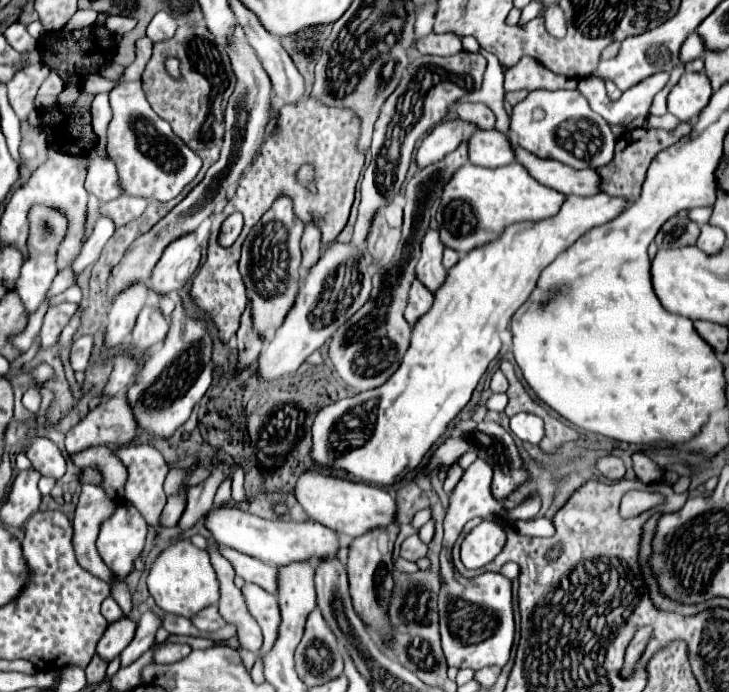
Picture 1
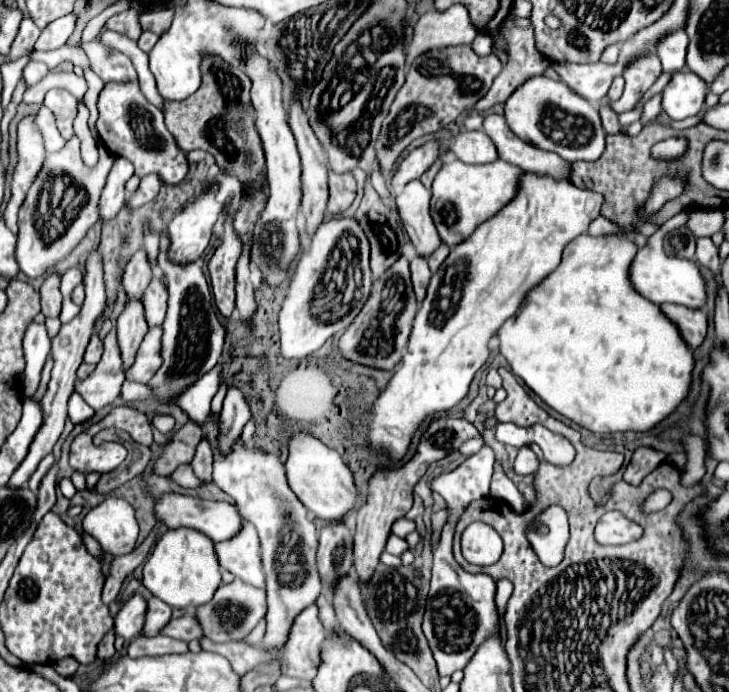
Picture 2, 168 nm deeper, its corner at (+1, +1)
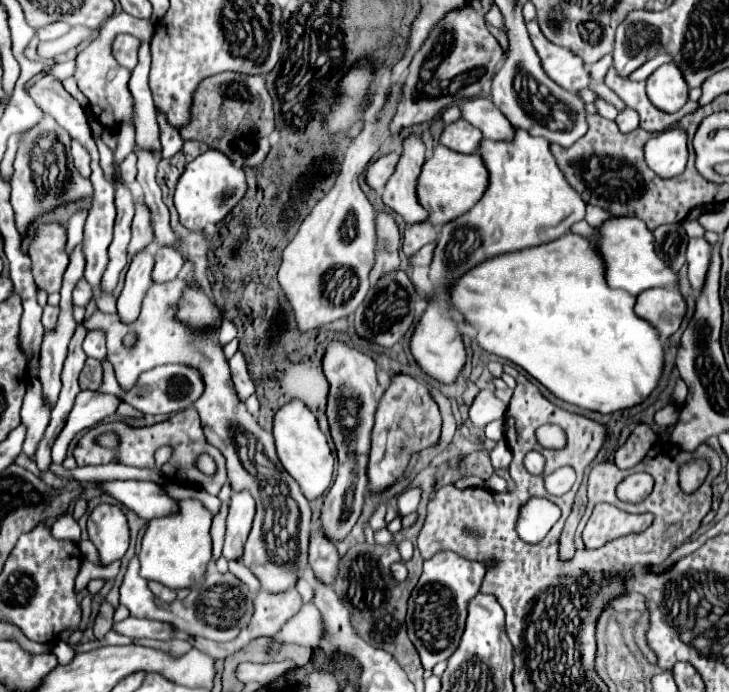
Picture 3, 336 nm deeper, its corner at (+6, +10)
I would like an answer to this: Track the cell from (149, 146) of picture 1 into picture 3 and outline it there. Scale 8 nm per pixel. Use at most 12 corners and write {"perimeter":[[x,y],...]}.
{"perimeter":[[120,12],[78,56],[74,78],[96,120],[132,122],[130,70],[112,36],[152,39],[152,20]]}

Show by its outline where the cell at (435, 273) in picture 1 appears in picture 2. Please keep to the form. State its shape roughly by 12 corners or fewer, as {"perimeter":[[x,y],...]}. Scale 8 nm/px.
{"perimeter":[[421,181],[397,195],[399,215],[417,255],[429,257],[441,237]]}

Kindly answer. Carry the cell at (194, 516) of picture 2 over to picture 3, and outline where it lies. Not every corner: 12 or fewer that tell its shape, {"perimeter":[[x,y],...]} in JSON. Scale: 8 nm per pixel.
{"perimeter":[[140,480],[98,484],[144,520],[176,512],[160,484]]}

